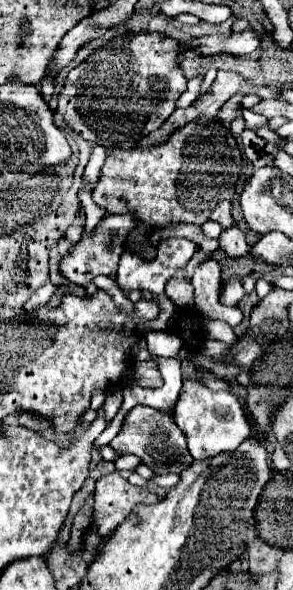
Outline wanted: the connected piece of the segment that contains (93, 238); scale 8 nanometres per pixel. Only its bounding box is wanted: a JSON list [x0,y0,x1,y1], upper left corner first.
[60,213,138,287]

